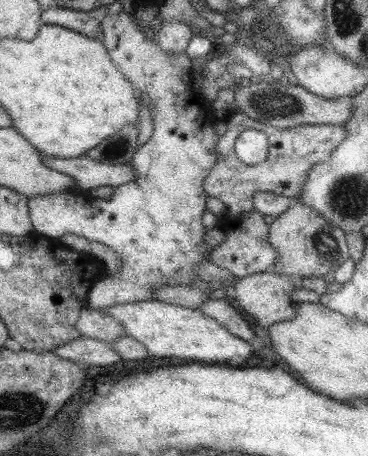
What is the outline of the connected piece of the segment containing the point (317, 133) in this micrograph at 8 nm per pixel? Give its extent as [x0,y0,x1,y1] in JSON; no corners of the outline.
[202,105,347,279]

